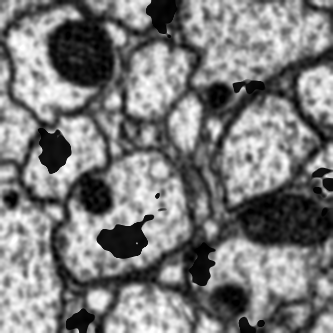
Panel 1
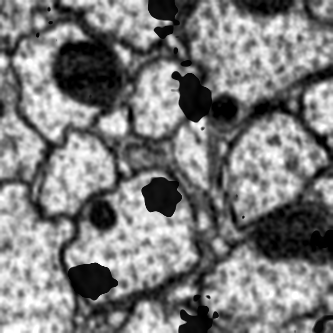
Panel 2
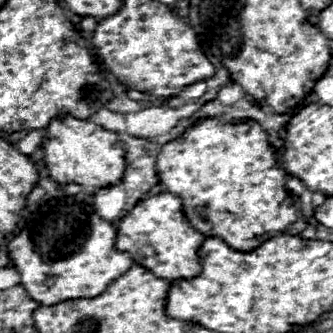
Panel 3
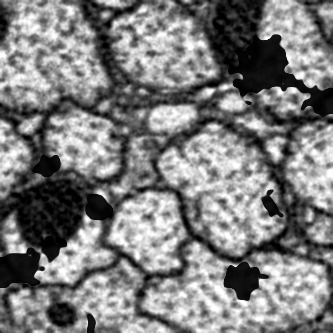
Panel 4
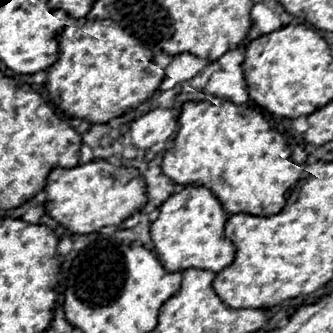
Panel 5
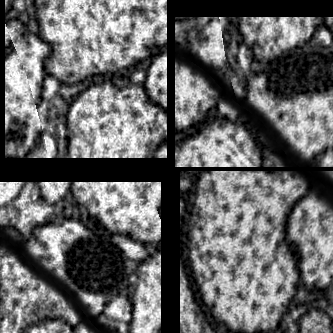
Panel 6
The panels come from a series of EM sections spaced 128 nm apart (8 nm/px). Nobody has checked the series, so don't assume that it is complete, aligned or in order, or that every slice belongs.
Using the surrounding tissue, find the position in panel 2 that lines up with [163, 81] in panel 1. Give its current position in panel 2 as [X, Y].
[168, 100]

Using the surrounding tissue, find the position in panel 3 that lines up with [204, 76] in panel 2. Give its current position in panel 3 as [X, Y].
[63, 114]

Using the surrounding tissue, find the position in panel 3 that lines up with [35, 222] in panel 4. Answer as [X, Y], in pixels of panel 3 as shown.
[42, 236]

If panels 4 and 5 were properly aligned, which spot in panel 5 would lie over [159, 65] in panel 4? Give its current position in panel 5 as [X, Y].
[113, 90]

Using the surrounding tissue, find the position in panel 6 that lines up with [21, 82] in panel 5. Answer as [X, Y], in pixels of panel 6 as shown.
[141, 60]

